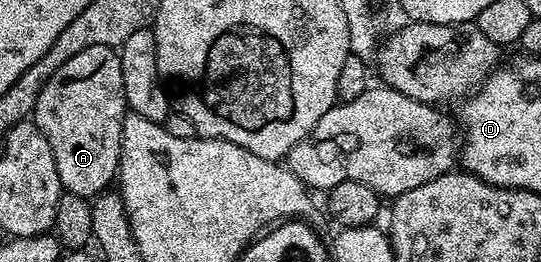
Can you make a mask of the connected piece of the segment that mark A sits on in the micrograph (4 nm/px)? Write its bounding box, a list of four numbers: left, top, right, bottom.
[33,45,128,199]

